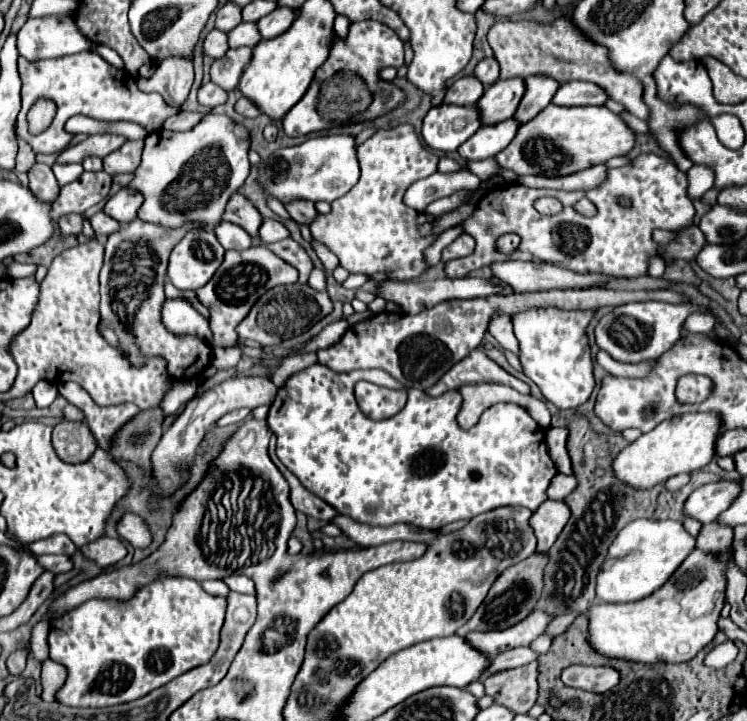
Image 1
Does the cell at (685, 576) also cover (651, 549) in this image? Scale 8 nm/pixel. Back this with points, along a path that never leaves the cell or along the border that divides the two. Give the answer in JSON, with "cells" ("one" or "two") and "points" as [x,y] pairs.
{"cells":"two","points":[[665,585],[665,582],[669,581],[669,578],[685,561],[685,558],[688,558],[689,554]]}

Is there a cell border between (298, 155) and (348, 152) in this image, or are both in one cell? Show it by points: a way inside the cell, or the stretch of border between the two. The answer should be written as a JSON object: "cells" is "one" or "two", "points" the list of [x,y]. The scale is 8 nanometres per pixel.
{"cells":"one","points":[[345,151]]}

